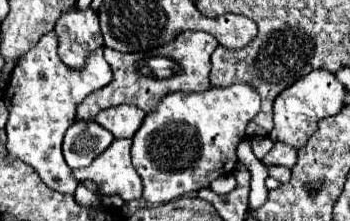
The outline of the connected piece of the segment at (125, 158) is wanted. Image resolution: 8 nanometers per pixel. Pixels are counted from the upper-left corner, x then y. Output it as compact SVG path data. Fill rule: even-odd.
M115 139L89 167L75 171L75 179L91 179L105 195L121 195L123 201L143 195L141 177L131 163L131 139Z

